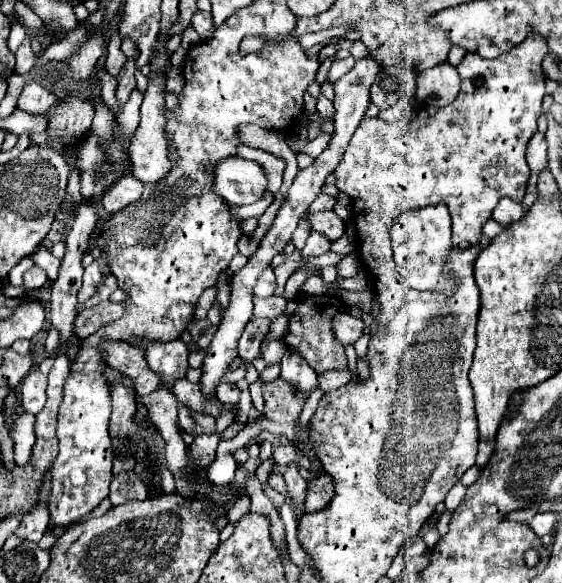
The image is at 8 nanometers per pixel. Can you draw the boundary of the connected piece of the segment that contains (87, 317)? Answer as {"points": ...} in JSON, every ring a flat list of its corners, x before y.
{"points":[[103,301,97,307,77,313,77,317,73,321,73,333,75,333,77,341,87,339,101,325,107,325,109,321,115,321,117,317,121,317,121,313,123,313,123,303,111,303,111,301]]}

